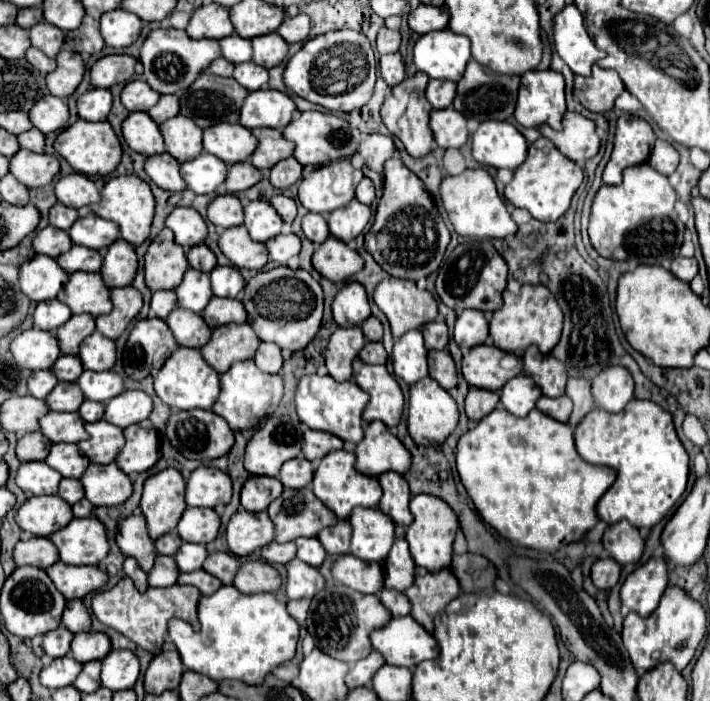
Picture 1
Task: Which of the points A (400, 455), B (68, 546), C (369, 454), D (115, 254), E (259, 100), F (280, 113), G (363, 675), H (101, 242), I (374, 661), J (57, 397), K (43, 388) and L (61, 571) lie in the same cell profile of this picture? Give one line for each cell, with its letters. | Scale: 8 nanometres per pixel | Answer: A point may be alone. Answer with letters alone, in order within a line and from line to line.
A C
B
D
E F
G I
H
J
K
L

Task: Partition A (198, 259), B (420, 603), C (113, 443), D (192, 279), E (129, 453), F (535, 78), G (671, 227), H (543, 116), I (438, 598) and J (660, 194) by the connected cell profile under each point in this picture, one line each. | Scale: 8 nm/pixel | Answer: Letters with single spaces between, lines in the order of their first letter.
A
B I
C
D
E
F H
G J

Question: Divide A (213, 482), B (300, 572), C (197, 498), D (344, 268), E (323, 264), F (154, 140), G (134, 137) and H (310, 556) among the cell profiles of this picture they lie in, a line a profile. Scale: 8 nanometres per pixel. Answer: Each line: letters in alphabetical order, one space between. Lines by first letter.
A C
B
D E
F G
H

